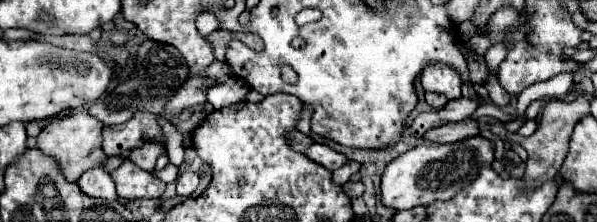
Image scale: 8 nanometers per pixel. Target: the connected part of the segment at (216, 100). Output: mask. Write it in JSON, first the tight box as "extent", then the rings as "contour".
{"extent":[207,82,250,110],"contour":[[[227,82],[223,85],[213,86],[207,90],[207,100],[213,105],[215,110],[230,106],[238,102],[245,101],[245,96],[250,91],[247,85]]]}

